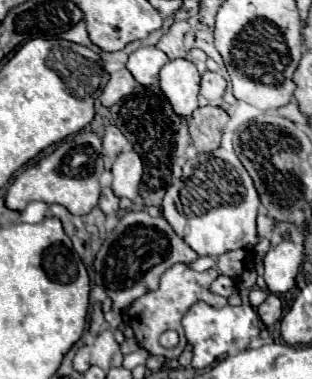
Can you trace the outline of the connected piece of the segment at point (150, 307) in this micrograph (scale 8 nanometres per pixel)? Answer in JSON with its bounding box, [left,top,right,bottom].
[124,262,228,360]

